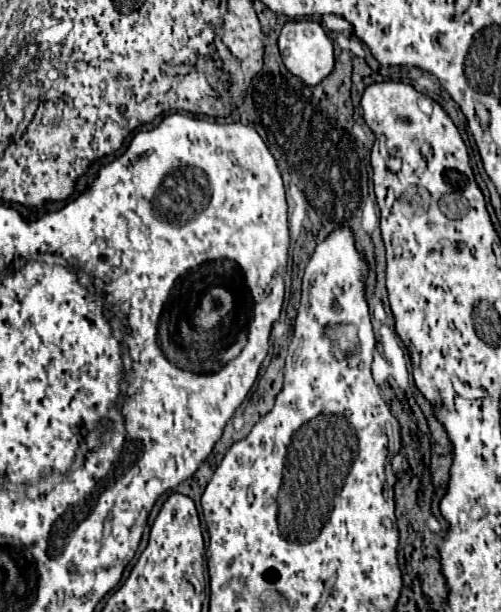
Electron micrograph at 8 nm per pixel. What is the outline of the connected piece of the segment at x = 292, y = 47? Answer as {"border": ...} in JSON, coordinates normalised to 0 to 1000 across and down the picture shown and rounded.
{"border":[[[573,34],[557,57],[557,83],[573,113],[613,139],[633,139],[665,116],[665,64],[629,34]]]}

